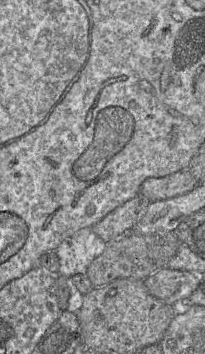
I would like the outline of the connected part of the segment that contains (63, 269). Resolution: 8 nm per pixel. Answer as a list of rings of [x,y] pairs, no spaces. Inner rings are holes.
[[[82,228],[68,239],[62,241],[54,250],[59,258],[57,276],[72,277],[86,273],[91,262],[101,255],[107,242],[97,236],[92,228]]]

